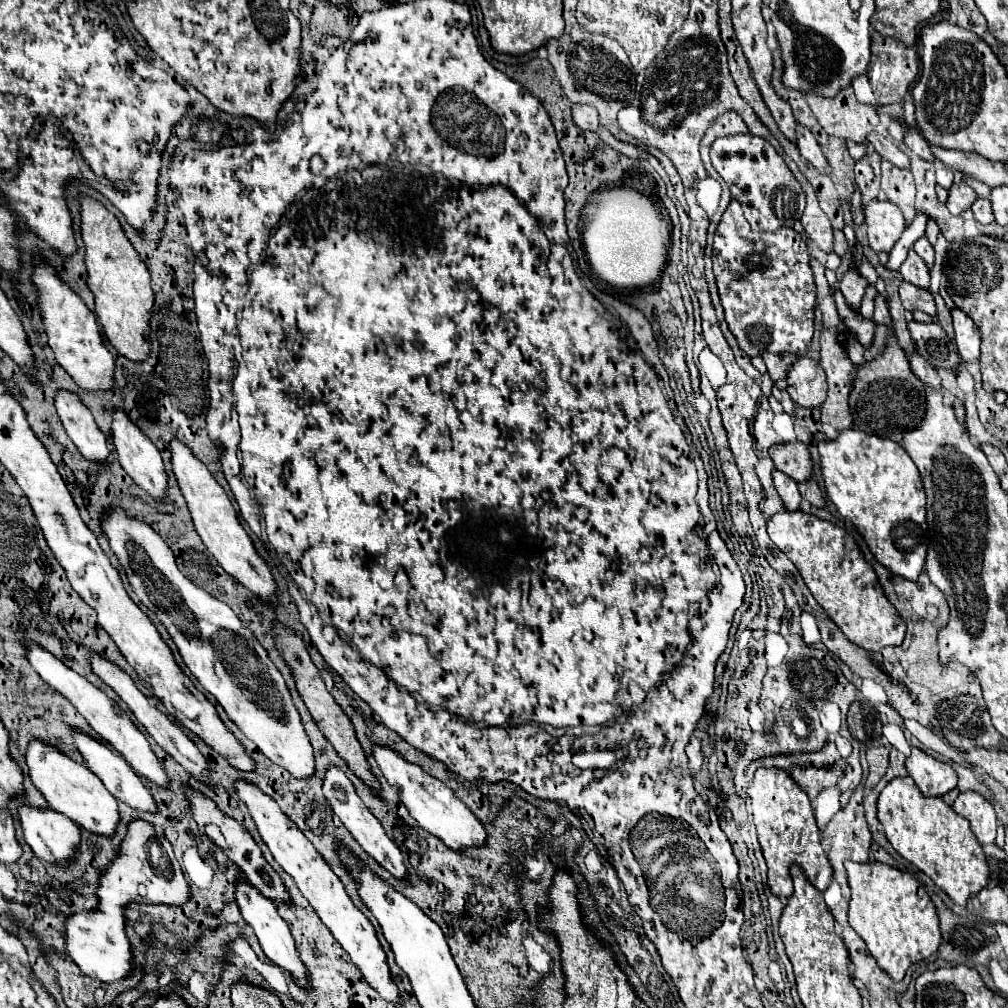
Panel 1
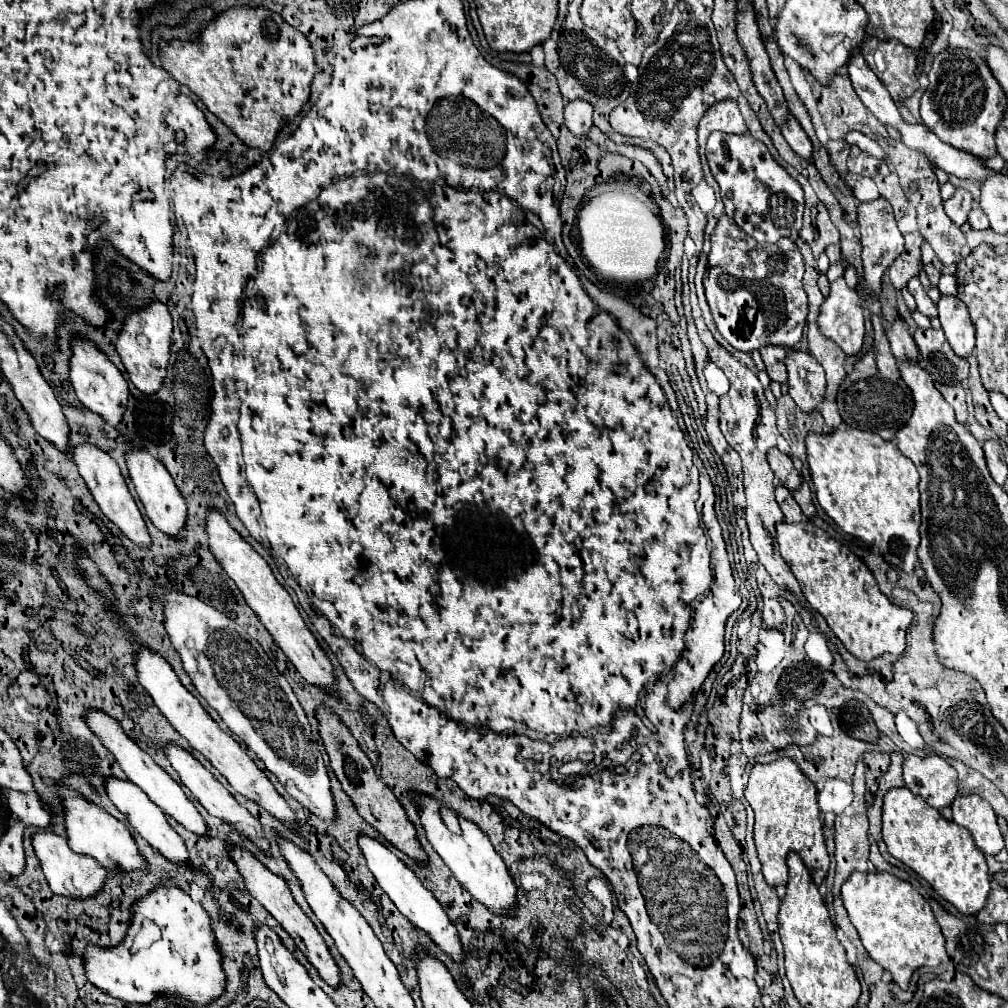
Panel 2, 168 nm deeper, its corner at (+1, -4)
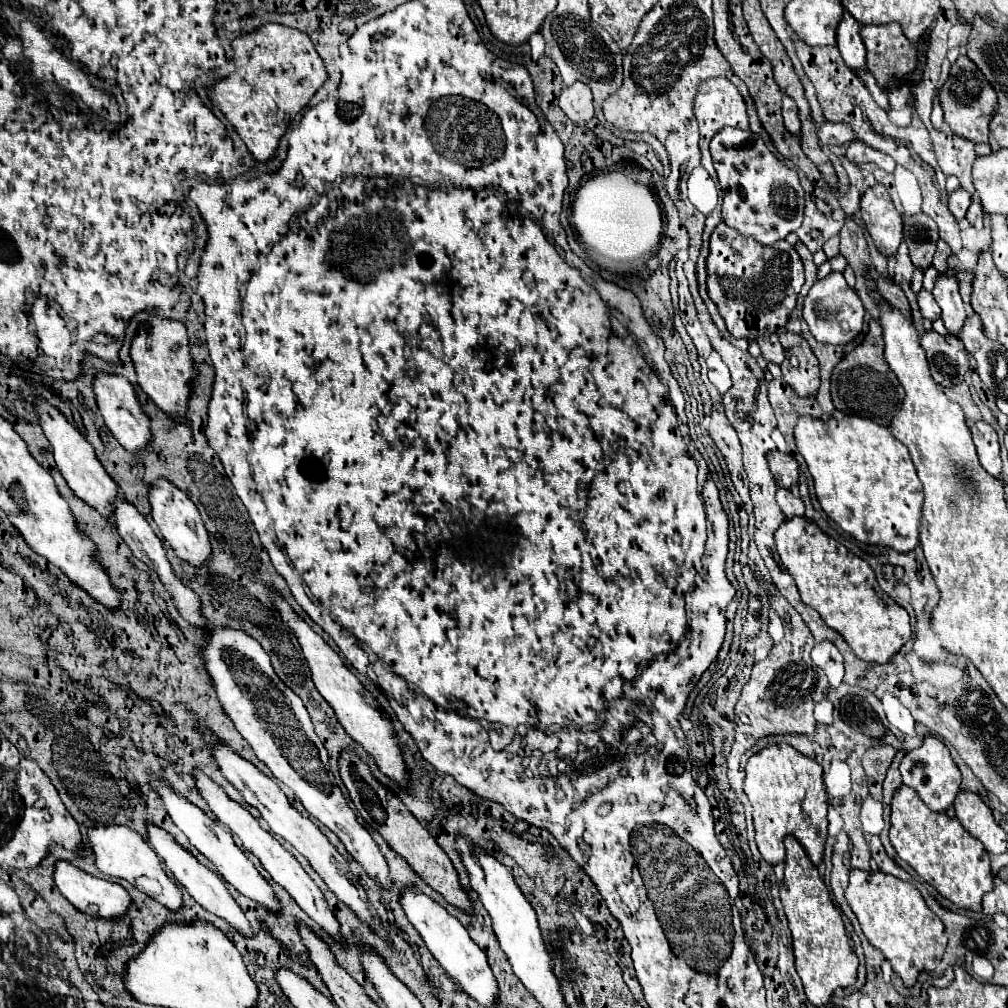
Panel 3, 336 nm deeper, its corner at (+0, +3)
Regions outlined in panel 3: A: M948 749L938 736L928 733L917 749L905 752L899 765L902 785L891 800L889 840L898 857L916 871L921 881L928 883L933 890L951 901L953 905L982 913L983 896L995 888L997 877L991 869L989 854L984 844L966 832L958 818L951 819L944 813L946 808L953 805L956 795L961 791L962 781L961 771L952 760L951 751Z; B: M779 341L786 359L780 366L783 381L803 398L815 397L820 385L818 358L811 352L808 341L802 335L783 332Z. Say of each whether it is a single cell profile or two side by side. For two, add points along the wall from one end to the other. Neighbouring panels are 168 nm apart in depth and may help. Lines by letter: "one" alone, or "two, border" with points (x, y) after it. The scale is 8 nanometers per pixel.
A: two, border (902, 784), (909, 786), (931, 810), (943, 812)
B: one

